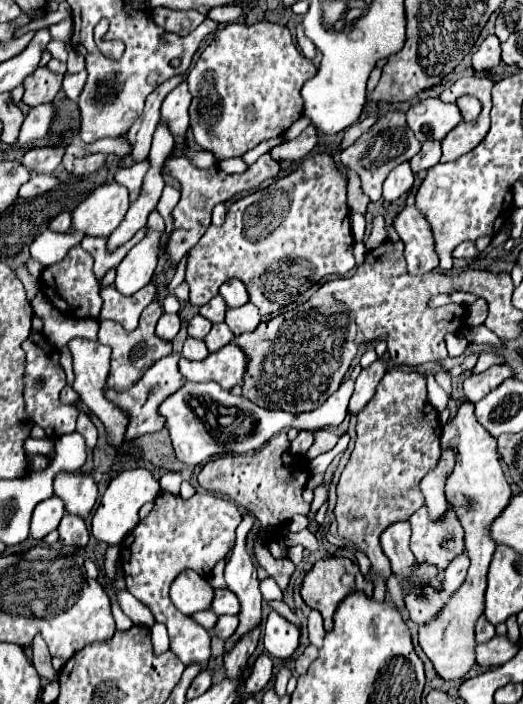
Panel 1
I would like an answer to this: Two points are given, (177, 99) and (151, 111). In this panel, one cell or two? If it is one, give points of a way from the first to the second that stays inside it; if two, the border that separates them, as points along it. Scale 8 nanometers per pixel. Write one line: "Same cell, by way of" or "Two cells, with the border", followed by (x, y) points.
Two cells, with the border (159, 127), (160, 106), (163, 104), (164, 98), (173, 89), (175, 89), (177, 85), (180, 85), (182, 82)

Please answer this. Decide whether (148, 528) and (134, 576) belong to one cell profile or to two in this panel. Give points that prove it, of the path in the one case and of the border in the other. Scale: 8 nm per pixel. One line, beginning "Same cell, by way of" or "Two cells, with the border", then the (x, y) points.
Same cell, by way of (142, 557), (133, 558)

